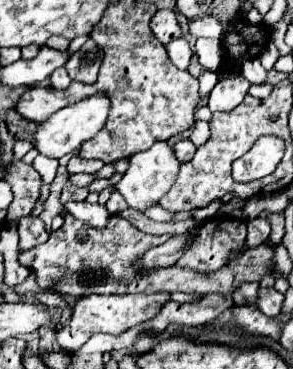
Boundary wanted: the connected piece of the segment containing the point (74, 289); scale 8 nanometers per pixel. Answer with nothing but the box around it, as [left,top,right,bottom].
[19,213,273,297]

